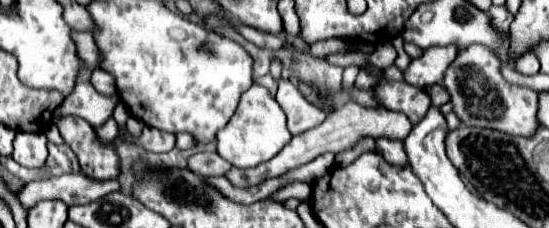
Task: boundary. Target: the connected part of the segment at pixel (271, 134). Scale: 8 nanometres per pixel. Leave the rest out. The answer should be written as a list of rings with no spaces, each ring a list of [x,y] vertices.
[[[252,86],[242,94],[236,114],[216,134],[218,154],[224,160],[228,160],[234,168],[252,168],[252,166],[258,166],[258,164],[274,158],[290,142],[290,138],[292,138],[292,134],[286,128],[284,110],[262,86]]]

